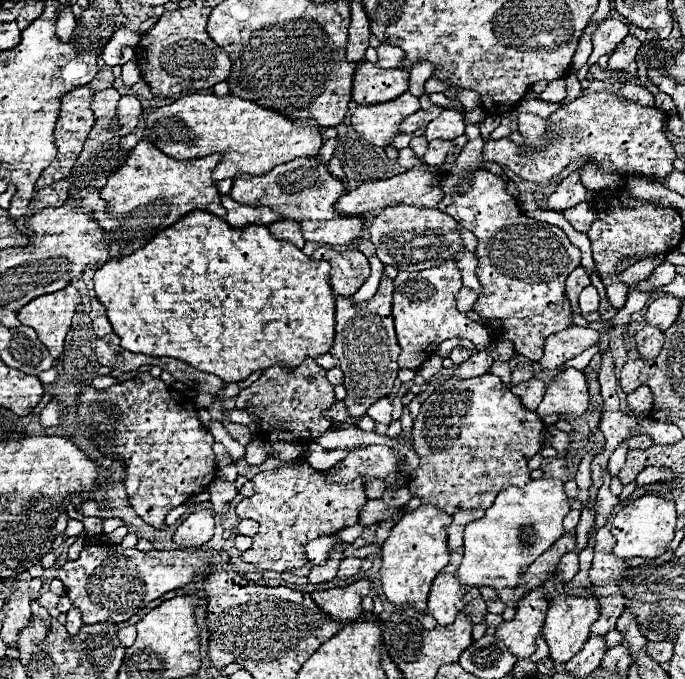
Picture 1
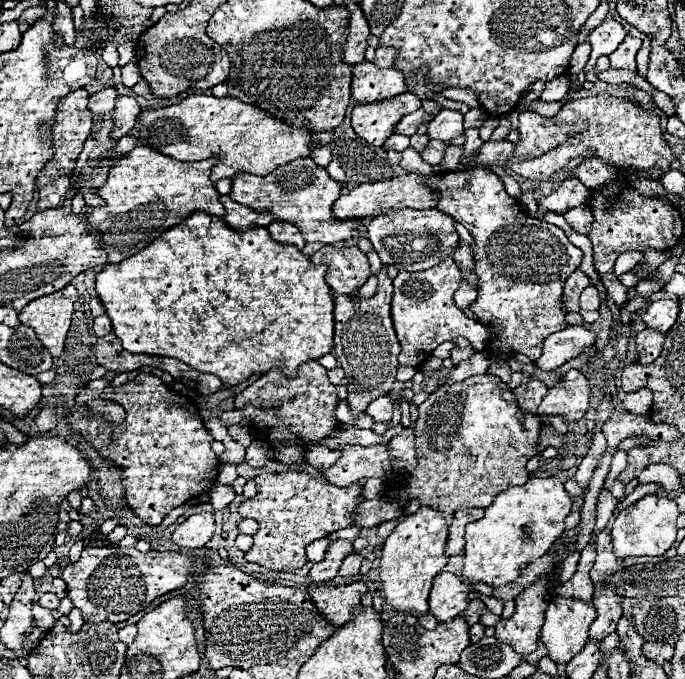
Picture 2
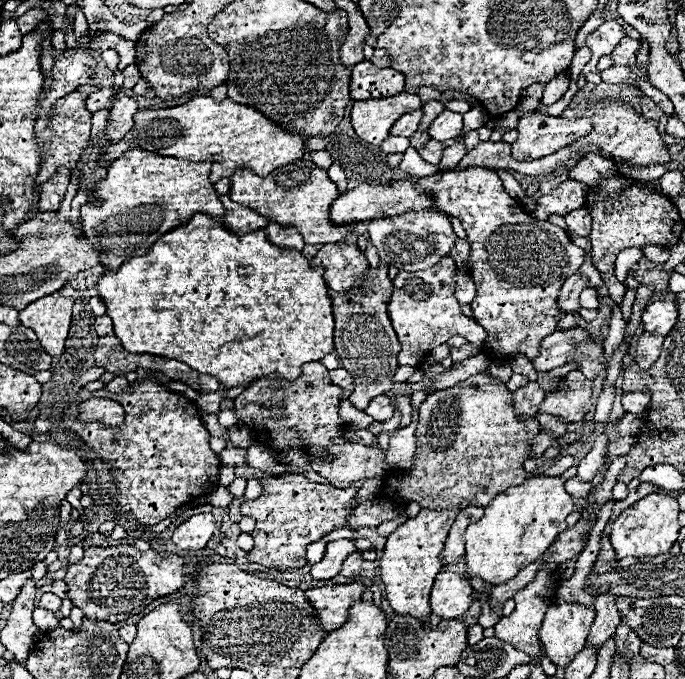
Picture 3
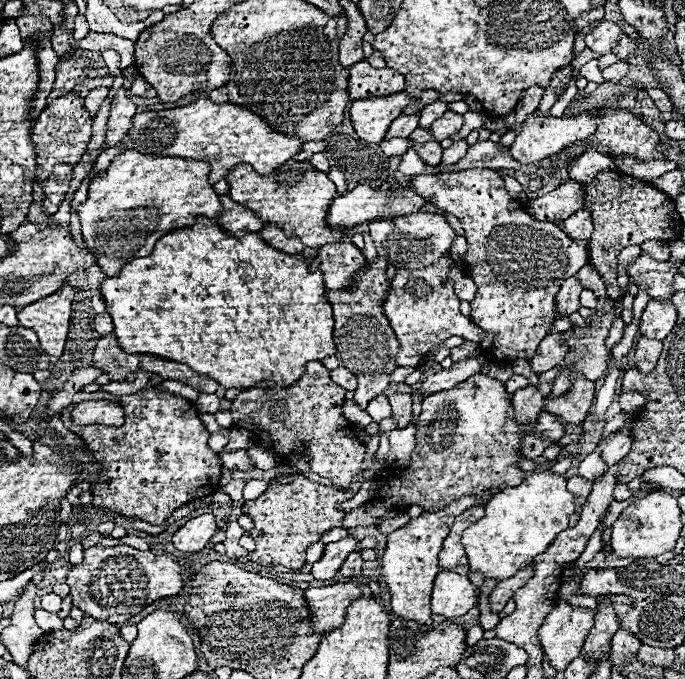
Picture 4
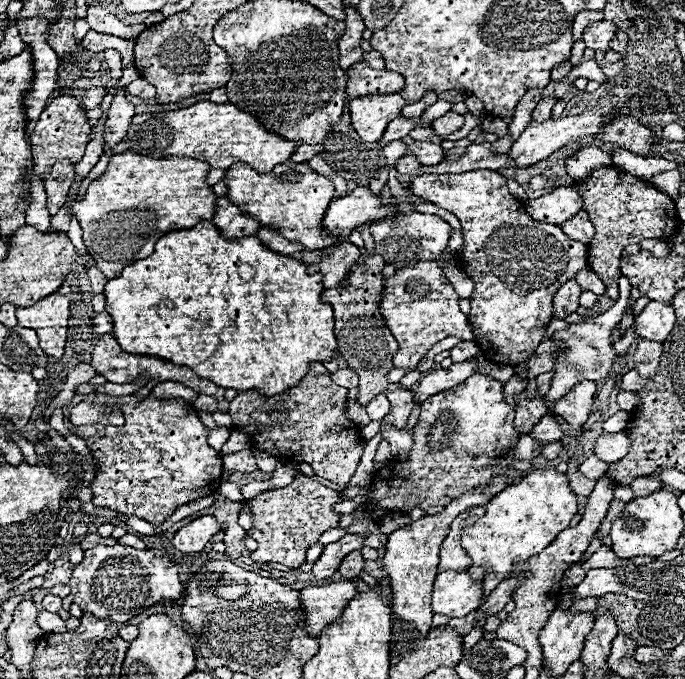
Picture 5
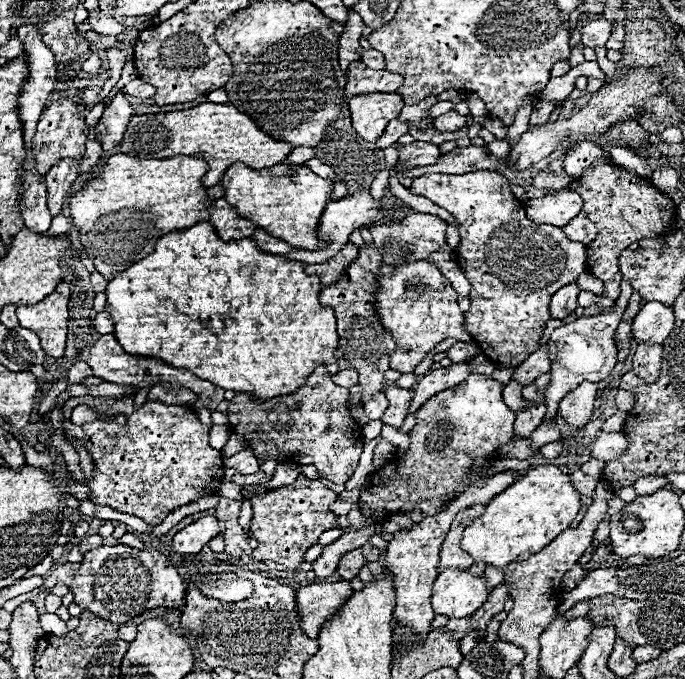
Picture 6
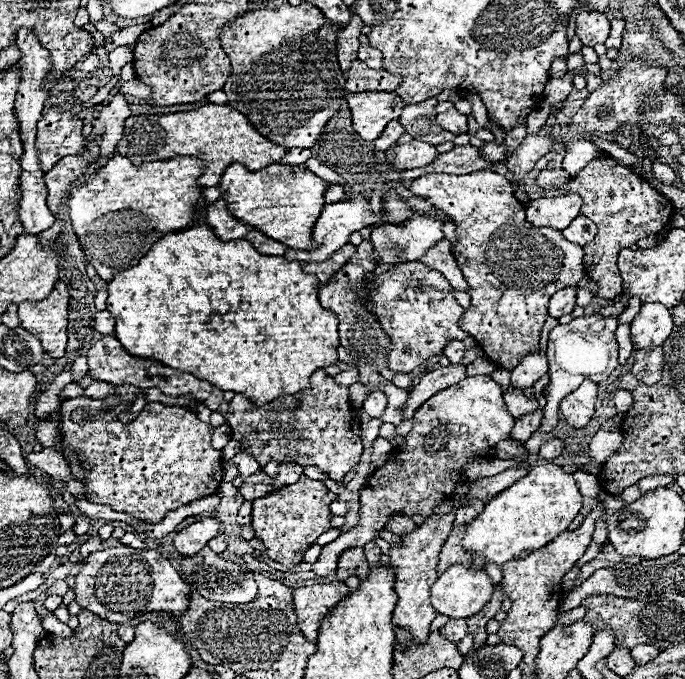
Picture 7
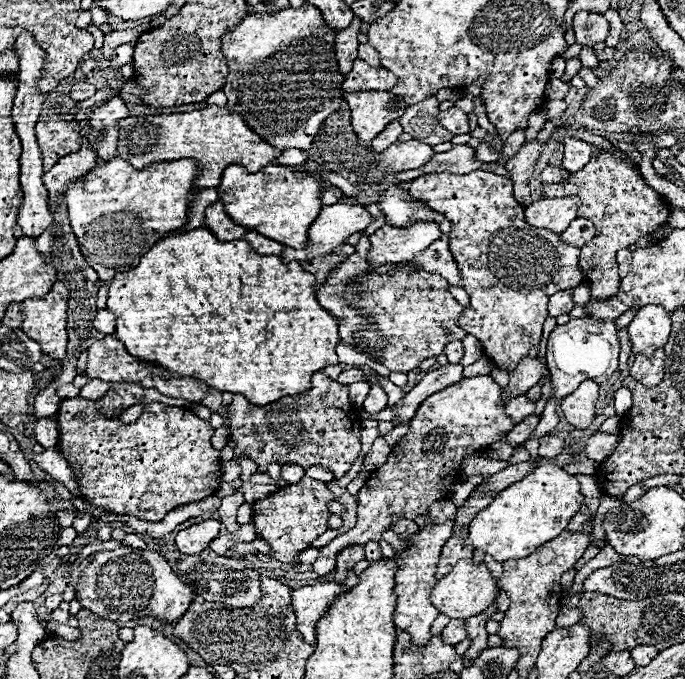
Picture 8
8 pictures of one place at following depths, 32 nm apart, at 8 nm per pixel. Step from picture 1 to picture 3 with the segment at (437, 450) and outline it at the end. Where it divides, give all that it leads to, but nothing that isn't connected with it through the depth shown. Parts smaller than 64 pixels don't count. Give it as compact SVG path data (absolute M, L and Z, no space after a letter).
M488 374L470 376L464 382L458 382L452 388L432 392L420 406L418 428L416 428L416 452L414 466L410 470L388 470L382 476L382 492L380 496L392 504L408 504L418 502L428 510L444 510L460 504L462 500L472 500L476 506L486 506L494 494L510 486L518 486L528 478L528 472L522 468L522 462L528 460L528 440L538 434L536 418L528 418L526 422L518 422L512 392L508 392L506 384Z

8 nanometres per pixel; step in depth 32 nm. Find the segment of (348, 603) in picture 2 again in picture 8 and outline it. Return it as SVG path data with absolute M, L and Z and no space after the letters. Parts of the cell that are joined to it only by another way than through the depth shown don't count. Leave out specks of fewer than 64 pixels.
M318 582L314 586L292 590L292 612L296 614L296 626L308 644L316 642L316 622L340 594L344 594L344 588L334 582Z

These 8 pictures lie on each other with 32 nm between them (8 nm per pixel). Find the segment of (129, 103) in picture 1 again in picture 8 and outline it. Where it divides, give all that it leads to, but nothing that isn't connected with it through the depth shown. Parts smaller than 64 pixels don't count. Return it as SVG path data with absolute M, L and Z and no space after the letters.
M120 96L106 100L104 104L92 108L88 114L88 130L84 140L96 150L100 160L112 160L116 156L118 142L118 120L128 116L128 108Z

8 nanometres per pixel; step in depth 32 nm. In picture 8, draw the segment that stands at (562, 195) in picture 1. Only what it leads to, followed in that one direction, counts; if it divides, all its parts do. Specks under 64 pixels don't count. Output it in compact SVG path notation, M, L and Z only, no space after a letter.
M544 198L532 202L532 206L524 210L524 220L530 222L530 226L562 234L566 226L570 226L570 222L576 218L576 210L578 198Z

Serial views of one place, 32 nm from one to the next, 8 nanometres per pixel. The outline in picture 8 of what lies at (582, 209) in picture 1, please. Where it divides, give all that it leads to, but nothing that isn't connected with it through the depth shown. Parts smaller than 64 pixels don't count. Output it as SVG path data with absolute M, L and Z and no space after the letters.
M576 218L562 234L560 234L560 238L562 238L562 242L566 242L566 244L572 244L572 246L584 246L586 242L590 242L590 238L594 238L594 226L592 226L592 222L590 220L586 220L586 218Z

